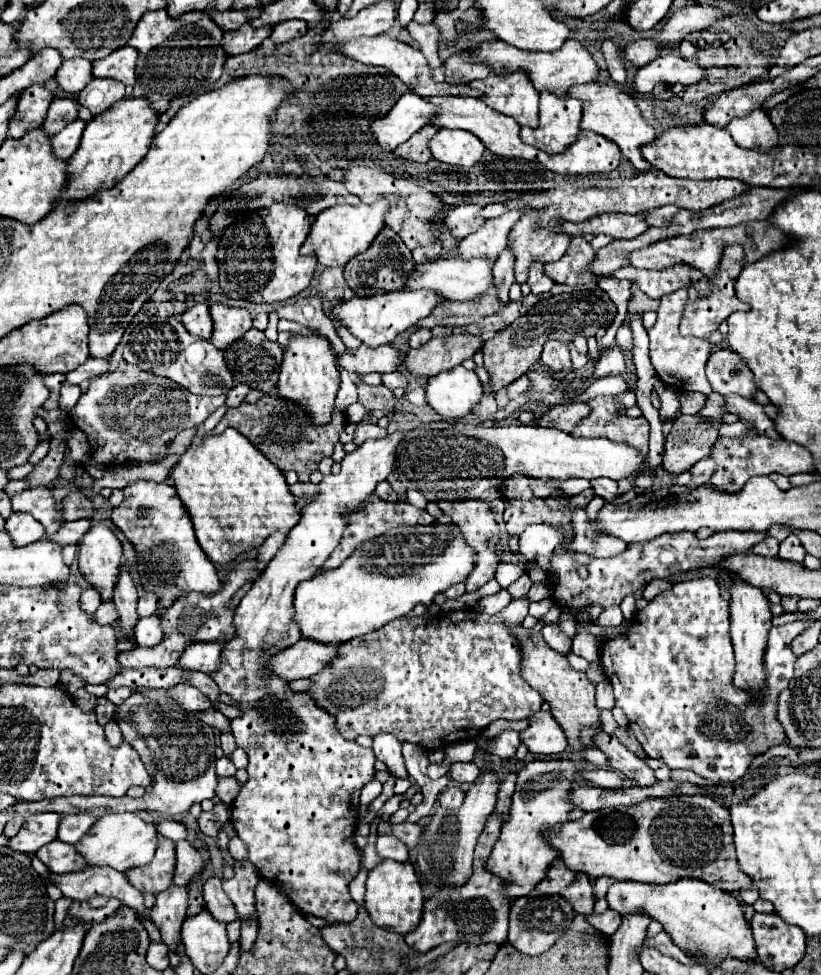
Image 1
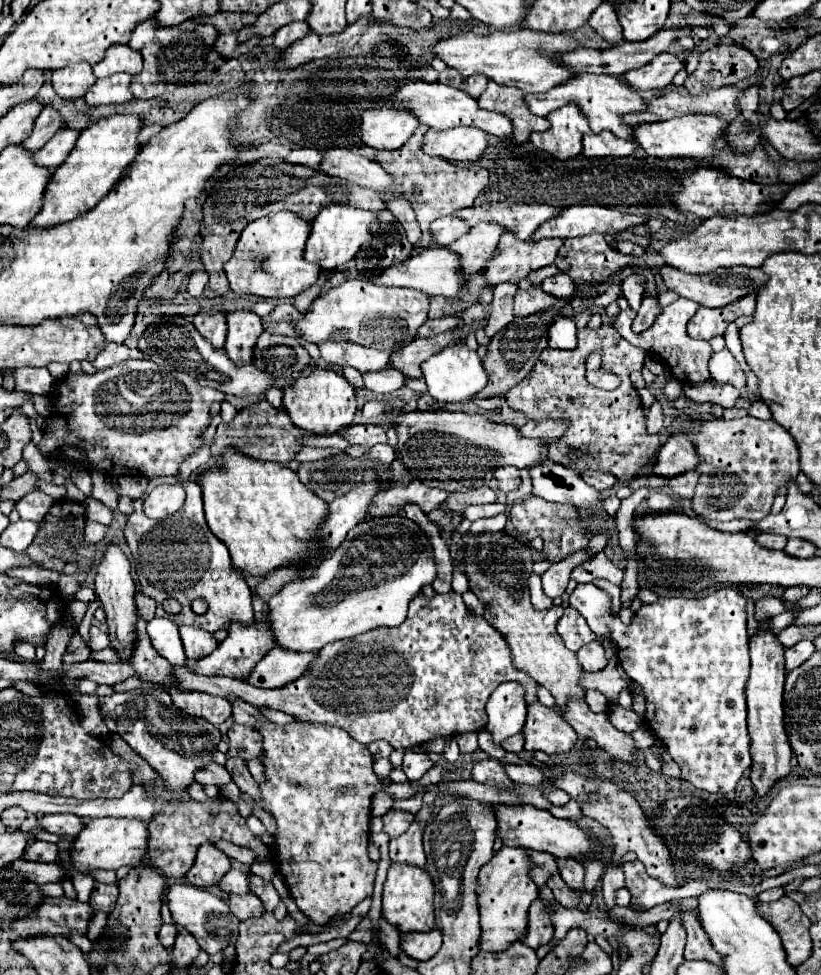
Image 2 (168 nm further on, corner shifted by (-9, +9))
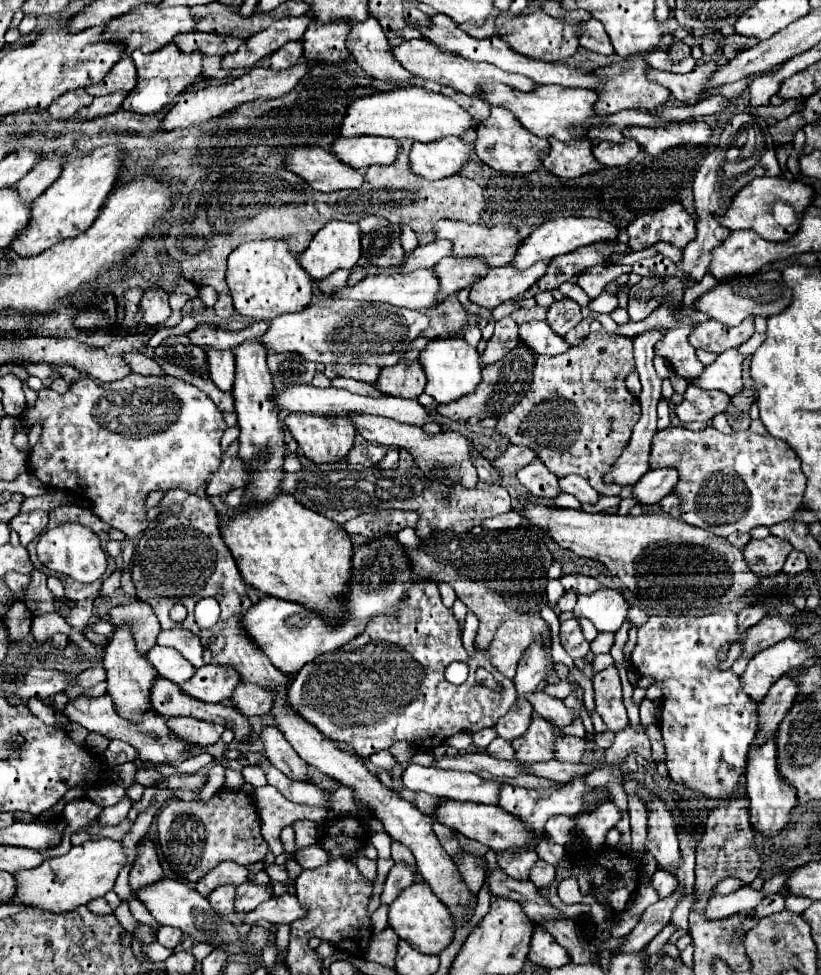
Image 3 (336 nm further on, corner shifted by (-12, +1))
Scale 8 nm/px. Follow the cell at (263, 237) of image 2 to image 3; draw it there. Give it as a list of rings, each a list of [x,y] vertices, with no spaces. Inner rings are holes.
[[[252,240],[240,244],[230,256],[228,256],[228,272],[226,272],[226,282],[230,288],[230,294],[234,298],[234,308],[242,316],[252,316],[254,320],[274,320],[280,314],[286,312],[300,312],[306,308],[312,300],[312,286],[314,280],[308,276],[306,270],[300,268],[298,256],[290,250],[288,240]]]

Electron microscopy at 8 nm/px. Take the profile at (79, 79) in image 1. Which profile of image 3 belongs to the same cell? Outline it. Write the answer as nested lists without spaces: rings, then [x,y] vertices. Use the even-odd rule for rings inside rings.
[[[76,88],[76,90],[62,94],[58,100],[54,100],[48,112],[52,118],[72,118],[80,108],[88,106],[92,100],[94,98],[84,88]]]

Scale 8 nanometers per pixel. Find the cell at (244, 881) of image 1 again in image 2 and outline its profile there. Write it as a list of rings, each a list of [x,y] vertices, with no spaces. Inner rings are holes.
[[[231,868],[231,870],[219,880],[217,886],[227,894],[245,894],[249,892],[247,876],[245,876],[241,870],[235,870],[235,868]]]

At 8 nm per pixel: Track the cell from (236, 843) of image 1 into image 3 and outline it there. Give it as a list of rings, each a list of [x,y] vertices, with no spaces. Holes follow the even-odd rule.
[[[218,790],[210,802],[184,802],[172,800],[168,802],[156,820],[156,830],[160,838],[160,848],[170,864],[172,872],[190,884],[198,882],[214,864],[224,860],[234,860],[236,864],[248,866],[264,860],[268,850],[262,834],[260,820],[256,816],[254,798],[244,792],[234,790]]]

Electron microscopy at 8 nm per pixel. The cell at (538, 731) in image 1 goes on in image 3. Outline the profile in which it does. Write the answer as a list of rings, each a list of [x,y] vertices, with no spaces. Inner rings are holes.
[[[570,694],[563,702],[569,708],[576,710],[576,716],[572,726],[567,726],[562,730],[562,728],[556,728],[554,724],[550,724],[546,718],[534,714],[532,716],[532,724],[526,730],[526,734],[512,742],[514,748],[516,748],[516,760],[526,762],[526,764],[554,760],[554,742],[560,736],[578,736],[578,738],[584,738],[586,736],[580,717],[578,698],[574,694]]]

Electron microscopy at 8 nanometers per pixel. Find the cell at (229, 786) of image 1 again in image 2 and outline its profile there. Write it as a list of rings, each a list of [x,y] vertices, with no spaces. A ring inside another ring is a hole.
[[[211,762],[211,764],[207,764],[207,768],[199,768],[199,772],[195,772],[195,780],[199,784],[223,786],[231,780],[231,774],[225,770],[225,766],[219,766],[219,764]]]

